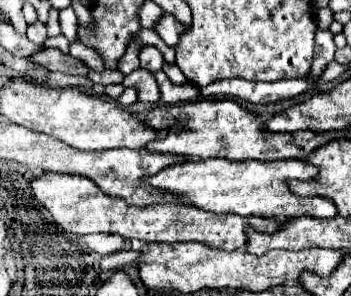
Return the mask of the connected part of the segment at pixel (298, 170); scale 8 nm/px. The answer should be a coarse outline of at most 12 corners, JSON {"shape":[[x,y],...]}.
{"shape":[[201,159],[149,177],[181,203],[215,213],[335,217],[301,197],[301,159]]}

